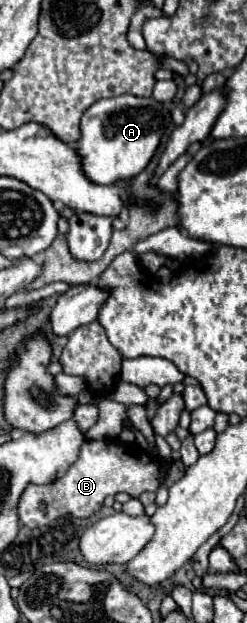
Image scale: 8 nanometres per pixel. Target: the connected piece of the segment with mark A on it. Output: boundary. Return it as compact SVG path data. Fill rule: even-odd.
M120 95L96 101L88 111L84 111L80 121L80 139L76 141L76 153L84 175L96 185L130 181L148 165L168 125L170 113L152 97Z

